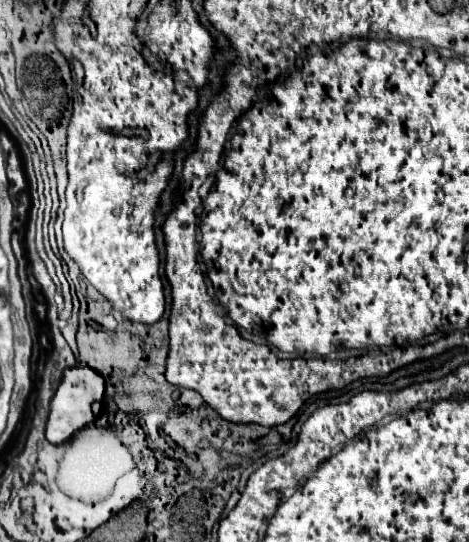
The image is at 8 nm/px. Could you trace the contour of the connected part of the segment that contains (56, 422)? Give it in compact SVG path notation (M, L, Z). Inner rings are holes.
M81 364L81 366L65 368L63 370L61 384L59 384L55 396L51 398L51 410L49 410L49 418L47 418L47 426L45 426L47 440L51 444L63 444L77 430L81 430L89 422L93 422L95 420L95 414L91 410L91 404L103 400L103 392L105 392L105 382L103 382L101 374L97 374L89 366Z

